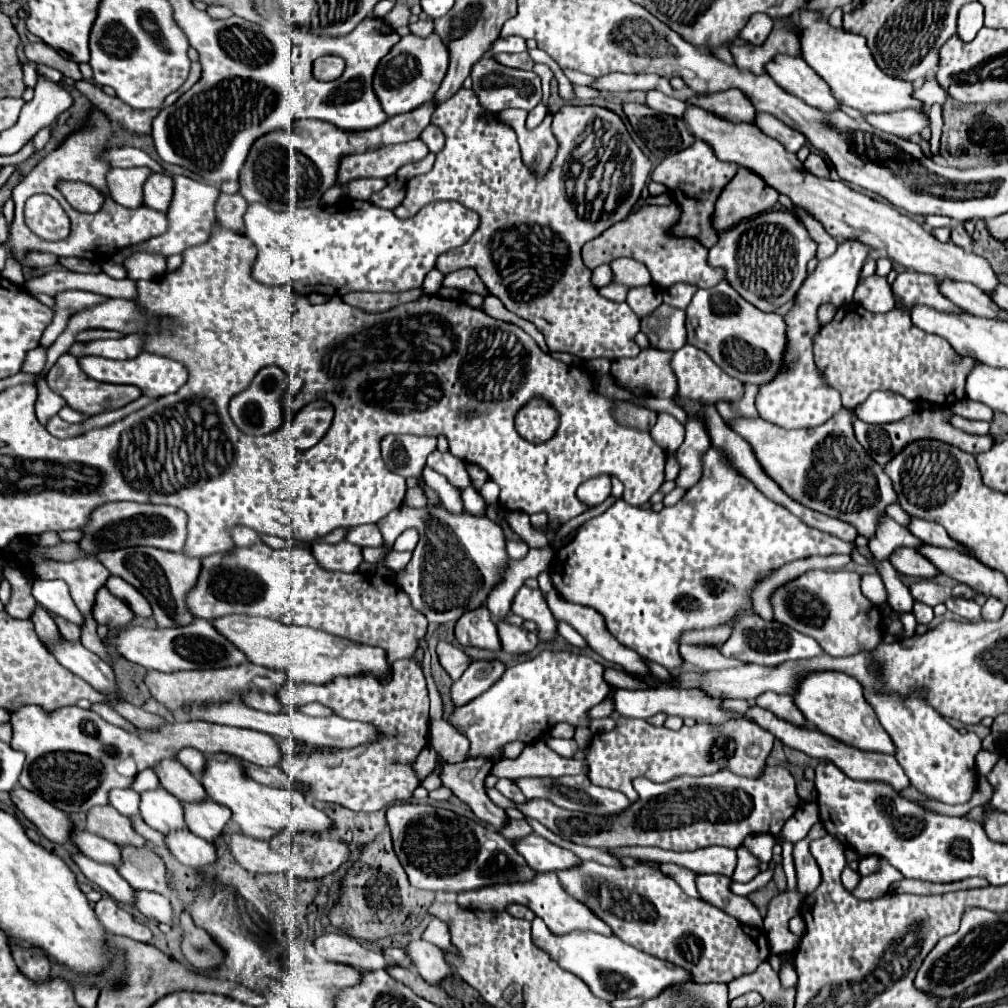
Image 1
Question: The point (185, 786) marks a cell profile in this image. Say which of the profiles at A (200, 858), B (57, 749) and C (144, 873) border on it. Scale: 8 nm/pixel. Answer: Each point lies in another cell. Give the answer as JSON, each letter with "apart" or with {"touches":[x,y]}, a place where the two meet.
{"A":"apart","B":{"touches":[163,759]},"C":"apart"}

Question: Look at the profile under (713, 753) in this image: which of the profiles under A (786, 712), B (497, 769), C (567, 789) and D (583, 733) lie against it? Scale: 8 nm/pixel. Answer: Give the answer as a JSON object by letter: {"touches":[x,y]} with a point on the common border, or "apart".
{"A":"apart","B":{"touches":[586,766]},"C":{"touches":[610,788]},"D":{"touches":[589,741]}}

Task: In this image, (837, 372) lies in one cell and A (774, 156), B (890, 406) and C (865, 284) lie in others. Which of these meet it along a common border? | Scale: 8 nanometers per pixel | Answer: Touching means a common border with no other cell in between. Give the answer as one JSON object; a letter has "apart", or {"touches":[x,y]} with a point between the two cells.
{"A":{"touches":[924,273]},"B":{"touches":[888,391]},"C":{"touches":[873,311]}}

